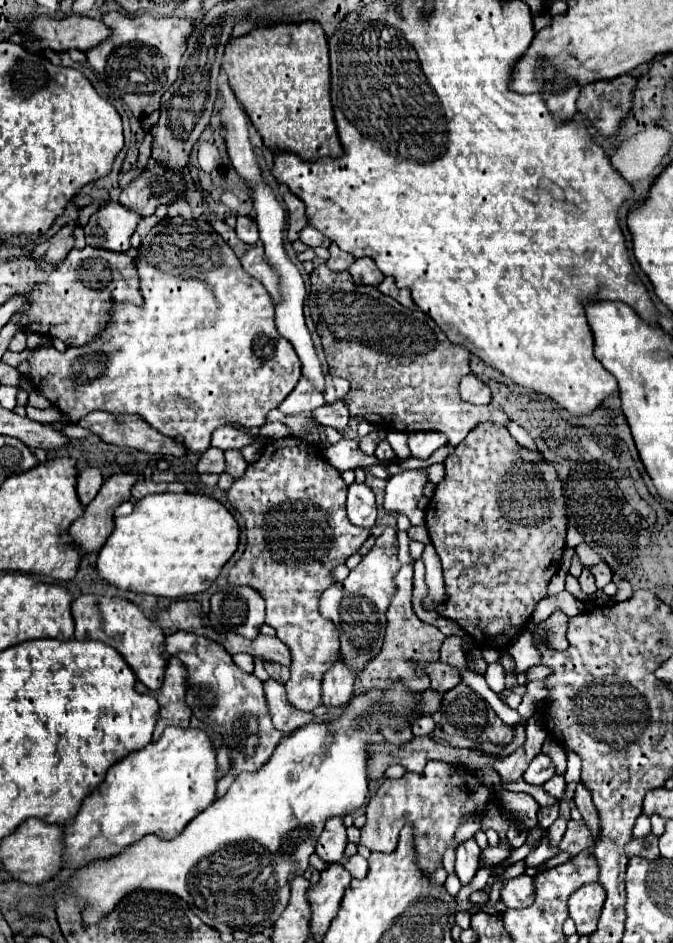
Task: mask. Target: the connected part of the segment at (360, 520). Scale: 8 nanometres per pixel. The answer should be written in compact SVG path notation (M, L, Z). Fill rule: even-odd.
M354 482L348 488L348 518L354 526L370 530L376 522L376 502L374 494L366 484Z

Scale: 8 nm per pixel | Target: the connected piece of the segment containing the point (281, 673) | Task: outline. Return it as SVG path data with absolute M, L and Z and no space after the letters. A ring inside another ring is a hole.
M268 662L266 664L266 672L270 674L270 678L278 680L278 682L286 682L290 672L288 672L288 666L282 666L282 664L274 664L274 662Z

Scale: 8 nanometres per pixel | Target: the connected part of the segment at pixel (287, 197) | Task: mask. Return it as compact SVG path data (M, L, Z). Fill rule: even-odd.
M286 192L284 194L284 204L288 208L288 240L298 240L300 236L300 230L308 224L308 216L306 216L306 206L304 202L292 194L292 192Z

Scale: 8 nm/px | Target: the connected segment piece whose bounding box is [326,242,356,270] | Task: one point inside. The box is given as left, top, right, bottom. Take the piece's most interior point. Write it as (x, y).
(339, 260)

